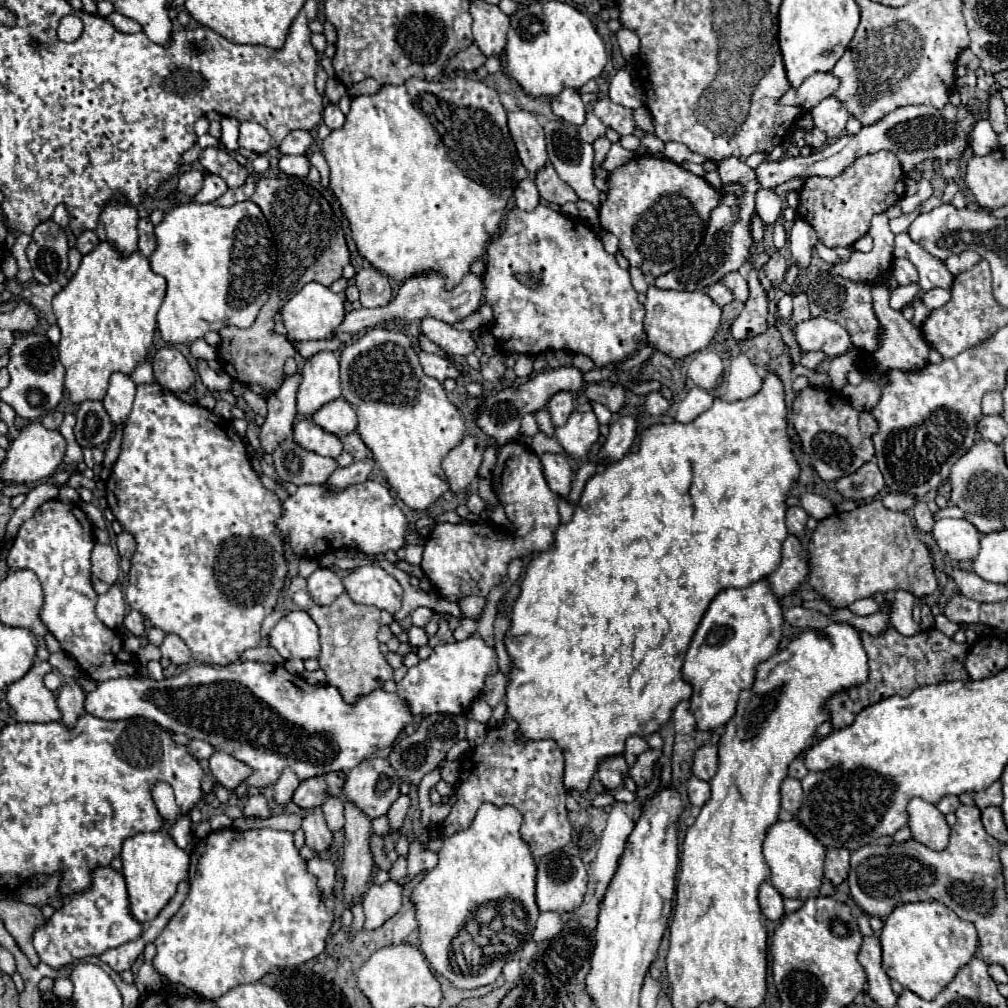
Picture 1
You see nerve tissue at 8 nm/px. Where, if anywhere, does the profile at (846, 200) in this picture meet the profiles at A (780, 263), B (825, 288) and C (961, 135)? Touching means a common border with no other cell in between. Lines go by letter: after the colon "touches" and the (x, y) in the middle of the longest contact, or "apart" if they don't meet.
A: apart
B: apart
C: touches (863, 155)

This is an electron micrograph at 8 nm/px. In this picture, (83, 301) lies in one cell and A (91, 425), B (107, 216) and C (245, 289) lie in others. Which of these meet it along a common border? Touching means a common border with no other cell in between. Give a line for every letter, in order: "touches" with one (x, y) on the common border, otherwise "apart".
A: touches (88, 400)
B: touches (116, 249)
C: touches (164, 294)

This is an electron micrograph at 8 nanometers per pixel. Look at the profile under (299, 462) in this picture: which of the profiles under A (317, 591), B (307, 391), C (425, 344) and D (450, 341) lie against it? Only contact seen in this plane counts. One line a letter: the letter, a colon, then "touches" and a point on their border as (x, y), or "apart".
A: apart
B: apart
C: apart
D: apart

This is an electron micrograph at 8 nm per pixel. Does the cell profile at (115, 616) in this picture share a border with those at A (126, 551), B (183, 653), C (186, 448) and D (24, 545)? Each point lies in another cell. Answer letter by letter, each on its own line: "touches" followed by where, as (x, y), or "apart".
A: apart
B: apart
C: touches (124, 596)
D: touches (98, 618)

